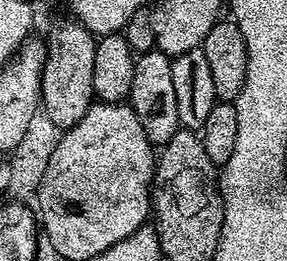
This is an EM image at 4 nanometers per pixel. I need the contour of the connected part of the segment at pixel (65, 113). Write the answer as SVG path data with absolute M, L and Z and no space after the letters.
M67 19L48 41L48 59L40 84L43 112L48 113L60 130L72 129L94 104L94 55L97 38L75 19Z

